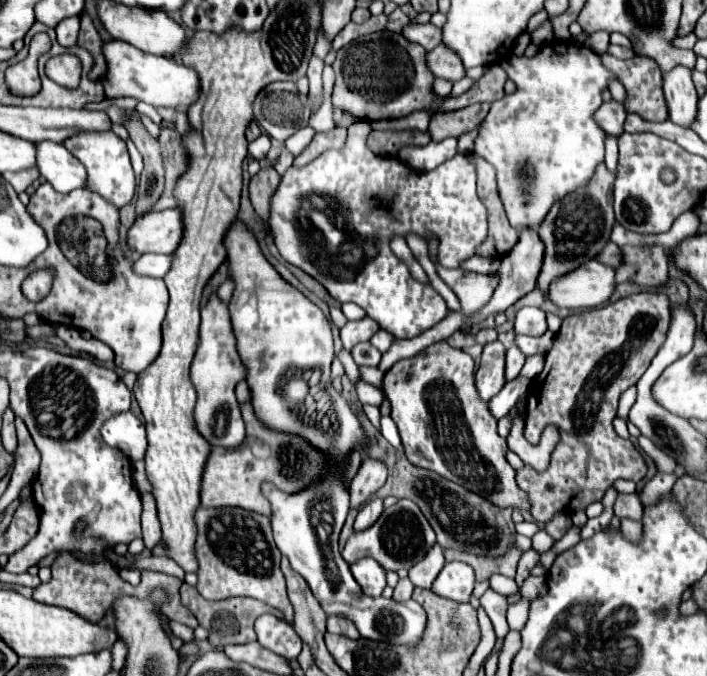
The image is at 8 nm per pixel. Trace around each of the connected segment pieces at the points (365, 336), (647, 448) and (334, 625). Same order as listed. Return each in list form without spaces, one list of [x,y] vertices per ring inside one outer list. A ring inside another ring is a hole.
[[[364,317],[360,321],[348,321],[342,329],[340,329],[340,337],[342,337],[342,343],[344,347],[350,351],[356,343],[360,341],[370,341],[370,337],[380,329],[380,325],[370,319],[370,317]]]
[[[638,437],[638,445],[640,445],[640,449],[654,461],[656,471],[660,471],[660,473],[670,473],[670,471],[674,471],[674,467],[676,467],[674,459],[668,457],[662,449],[658,449],[650,439]]]
[[[330,615],[328,617],[328,631],[330,633],[342,633],[342,635],[348,635],[350,639],[358,639],[360,633],[358,629],[354,627],[354,623],[350,619],[344,619],[342,615]]]

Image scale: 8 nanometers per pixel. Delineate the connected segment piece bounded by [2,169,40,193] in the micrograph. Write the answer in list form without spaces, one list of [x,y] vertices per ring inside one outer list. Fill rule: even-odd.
[[[24,169],[24,171],[16,171],[16,173],[4,173],[2,175],[18,193],[26,191],[38,177],[40,173],[36,169]]]

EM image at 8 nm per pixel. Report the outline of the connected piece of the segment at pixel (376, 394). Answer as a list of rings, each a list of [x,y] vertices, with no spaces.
[[[362,377],[356,381],[356,391],[358,391],[358,399],[362,401],[362,405],[380,405],[382,403],[382,391],[376,389],[374,385],[362,381]]]

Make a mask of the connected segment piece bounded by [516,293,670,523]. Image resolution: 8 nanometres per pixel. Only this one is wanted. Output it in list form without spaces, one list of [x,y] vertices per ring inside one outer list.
[[[664,293],[630,295],[606,307],[594,307],[590,311],[574,313],[562,321],[562,327],[554,339],[554,347],[546,355],[544,371],[536,379],[532,379],[532,387],[526,401],[524,435],[530,443],[540,441],[540,433],[548,423],[558,425],[562,435],[562,441],[554,449],[550,465],[544,473],[536,473],[528,465],[524,465],[516,473],[518,485],[528,493],[530,515],[534,517],[534,521],[546,523],[558,511],[572,513],[576,509],[584,509],[588,503],[600,501],[606,489],[616,479],[640,481],[646,475],[646,463],[642,455],[634,449],[634,445],[628,439],[616,435],[612,421],[616,417],[620,395],[628,387],[636,385],[642,373],[648,369],[650,361],[654,359],[656,351],[662,347],[666,339],[668,325],[670,325],[670,301]]]

